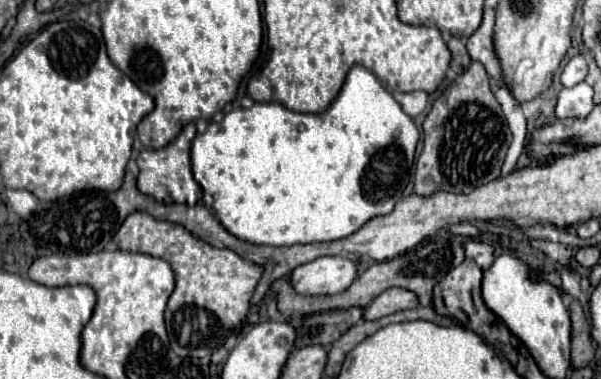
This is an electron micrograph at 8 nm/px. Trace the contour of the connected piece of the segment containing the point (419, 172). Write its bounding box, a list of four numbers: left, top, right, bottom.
[416,62,512,196]

